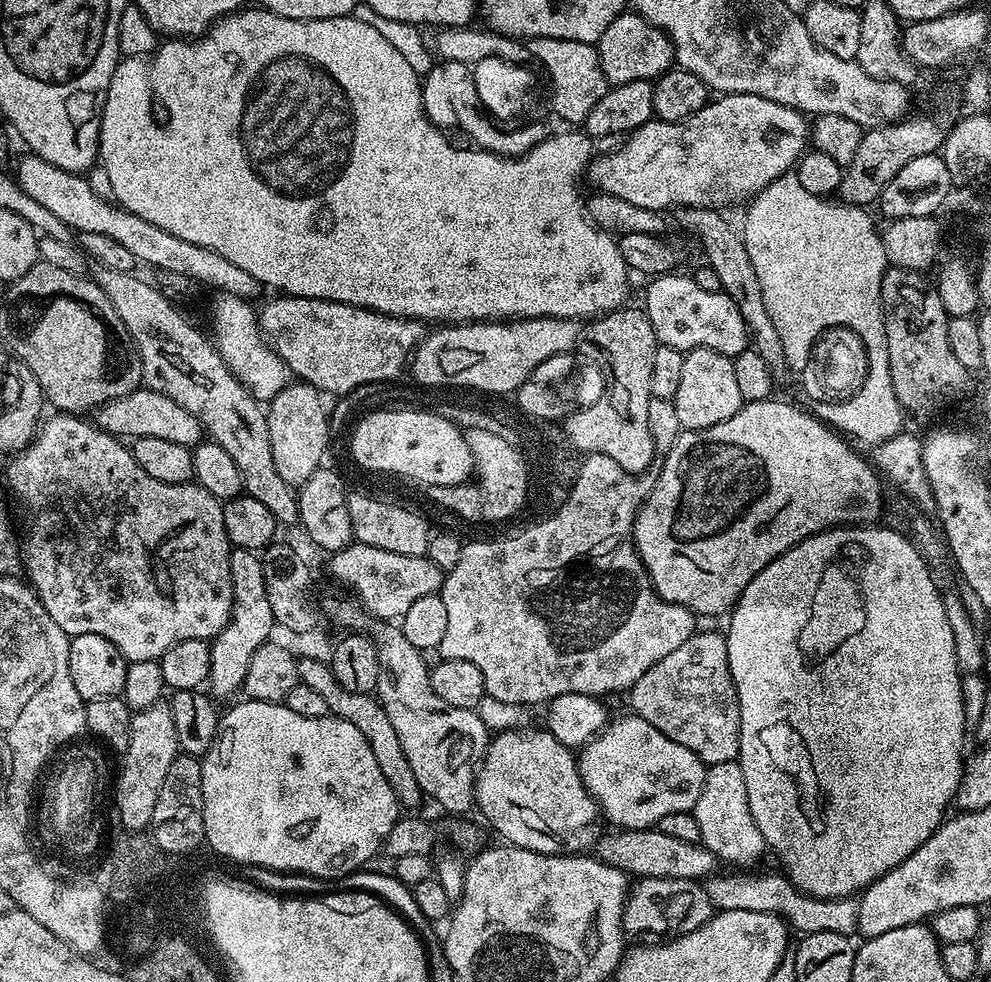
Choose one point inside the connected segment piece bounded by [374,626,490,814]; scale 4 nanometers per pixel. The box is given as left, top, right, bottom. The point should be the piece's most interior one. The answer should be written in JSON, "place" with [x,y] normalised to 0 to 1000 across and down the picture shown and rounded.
{"place":[444,755]}

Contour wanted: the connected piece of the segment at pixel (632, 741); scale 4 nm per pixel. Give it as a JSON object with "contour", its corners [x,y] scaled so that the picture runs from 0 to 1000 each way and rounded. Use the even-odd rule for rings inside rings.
{"contour":[[[641,727],[626,729],[622,734],[610,736],[583,766],[583,783],[589,802],[598,815],[602,824],[615,835],[615,840],[623,844],[657,843],[672,829],[698,827],[704,817],[704,809],[708,807],[708,796],[712,780],[700,768],[700,764],[692,764],[692,760],[684,760],[668,743],[660,743],[652,731]]]}

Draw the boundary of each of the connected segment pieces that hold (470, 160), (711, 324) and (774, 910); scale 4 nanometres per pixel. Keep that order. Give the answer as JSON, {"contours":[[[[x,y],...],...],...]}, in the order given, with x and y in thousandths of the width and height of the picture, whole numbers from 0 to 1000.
{"contours":[[[[250,6],[250,7],[247,7],[247,8],[246,8],[246,9],[245,9],[245,10],[239,10],[239,11],[237,11],[237,12],[235,12],[235,13],[233,13],[233,14],[231,14],[231,15],[229,15],[229,16],[223,16],[223,17],[222,17],[222,18],[221,18],[221,19],[220,19],[220,20],[218,20],[218,21],[217,21],[217,23],[215,23],[215,24],[214,24],[214,25],[213,25],[213,27],[211,27],[211,29],[210,29],[210,30],[209,30],[209,32],[207,32],[207,33],[206,33],[206,34],[205,34],[205,35],[202,35],[202,36],[199,36],[199,37],[198,37],[198,38],[197,38],[197,39],[170,39],[170,40],[166,40],[166,42],[168,42],[168,43],[166,43],[166,45],[165,45],[165,42],[164,42],[164,44],[162,44],[162,45],[161,45],[161,46],[160,46],[160,48],[158,48],[158,50],[157,50],[157,52],[156,52],[156,53],[154,53],[154,54],[153,54],[153,56],[152,56],[152,58],[151,58],[151,59],[146,59],[146,58],[144,58],[144,57],[127,57],[127,58],[124,58],[124,60],[122,60],[122,61],[121,61],[121,62],[120,62],[120,64],[118,64],[118,67],[117,67],[117,70],[116,70],[116,71],[115,71],[115,75],[114,75],[114,76],[113,76],[113,82],[112,82],[112,84],[111,84],[111,92],[110,92],[110,93],[109,93],[109,99],[108,99],[108,100],[107,100],[107,104],[106,104],[106,105],[105,105],[105,114],[104,114],[104,115],[103,115],[103,117],[102,117],[102,118],[101,118],[101,154],[100,154],[100,156],[99,156],[99,159],[100,159],[100,162],[101,162],[101,163],[102,163],[102,164],[103,164],[103,170],[104,170],[104,173],[105,173],[105,176],[107,176],[107,177],[108,177],[108,178],[109,178],[109,180],[110,180],[110,181],[111,181],[111,189],[115,189],[115,204],[116,204],[116,207],[117,207],[117,208],[118,208],[118,209],[120,209],[120,211],[122,211],[122,212],[124,212],[124,213],[125,213],[125,215],[126,215],[126,216],[134,216],[134,217],[135,217],[135,218],[139,218],[139,222],[147,222],[147,226],[151,226],[151,227],[152,227],[152,228],[154,228],[154,229],[155,229],[155,230],[159,230],[159,231],[160,231],[160,232],[162,232],[162,233],[163,233],[163,234],[168,234],[168,235],[169,235],[169,236],[171,236],[171,237],[172,237],[172,238],[176,238],[176,239],[177,239],[177,240],[179,240],[179,241],[180,241],[180,242],[188,242],[188,246],[196,246],[196,251],[208,251],[208,255],[216,255],[216,256],[217,256],[217,257],[219,257],[219,258],[220,258],[220,259],[224,259],[224,263],[232,263],[232,267],[236,267],[236,271],[240,271],[240,272],[241,272],[241,273],[242,273],[242,274],[244,274],[244,275],[249,275],[249,276],[250,276],[250,277],[251,277],[251,278],[252,278],[252,279],[256,279],[256,283],[260,283],[260,287],[261,287],[261,288],[262,288],[262,289],[263,289],[263,290],[264,290],[264,291],[269,291],[269,292],[270,292],[270,289],[271,289],[271,291],[272,291],[272,292],[274,292],[274,293],[280,293],[280,295],[281,295],[281,296],[280,296],[280,298],[283,298],[283,299],[290,299],[290,300],[293,300],[293,301],[308,301],[308,302],[309,302],[309,303],[321,303],[321,304],[322,304],[322,305],[336,305],[336,307],[337,307],[337,308],[345,308],[345,309],[346,309],[346,310],[356,310],[356,311],[357,311],[357,312],[361,312],[361,313],[362,313],[362,314],[372,314],[372,315],[373,315],[373,316],[374,316],[374,317],[375,317],[375,318],[384,318],[384,319],[385,319],[385,320],[390,320],[390,321],[391,321],[391,322],[410,322],[410,323],[413,323],[413,324],[415,324],[415,325],[418,325],[418,326],[422,326],[422,327],[425,327],[425,328],[433,328],[433,327],[432,327],[432,326],[444,326],[444,327],[440,327],[440,328],[505,328],[505,327],[508,327],[508,326],[509,326],[509,325],[510,325],[510,324],[532,324],[532,323],[535,323],[535,322],[572,322],[572,323],[574,323],[574,324],[586,324],[586,323],[585,323],[585,322],[595,322],[595,323],[594,323],[594,324],[601,324],[601,323],[604,323],[604,322],[605,322],[605,321],[606,321],[606,320],[608,320],[608,319],[612,319],[612,318],[616,318],[616,317],[619,317],[619,316],[622,316],[622,315],[625,315],[625,314],[626,314],[626,313],[627,313],[627,311],[629,311],[629,310],[626,310],[626,309],[628,309],[628,308],[629,308],[629,305],[630,305],[630,300],[632,300],[632,299],[633,299],[633,297],[634,297],[634,281],[636,281],[636,274],[635,274],[635,272],[634,272],[634,269],[633,269],[633,267],[631,267],[631,266],[630,266],[630,265],[629,265],[629,263],[628,263],[628,259],[626,259],[626,258],[625,258],[625,251],[624,251],[624,248],[623,248],[623,245],[622,245],[622,244],[621,244],[621,243],[619,243],[619,241],[618,241],[618,240],[617,240],[617,239],[615,239],[615,237],[612,237],[612,236],[606,236],[606,235],[605,235],[605,233],[604,233],[604,232],[602,232],[602,231],[601,231],[601,229],[600,229],[600,228],[598,228],[598,227],[597,227],[597,225],[596,225],[596,224],[594,224],[594,223],[593,223],[593,221],[592,221],[592,219],[591,219],[591,212],[590,212],[590,209],[589,209],[589,208],[588,208],[588,207],[587,207],[587,200],[586,200],[586,204],[585,204],[585,196],[584,196],[584,193],[583,193],[583,192],[581,192],[581,181],[582,181],[582,180],[583,180],[583,179],[584,179],[584,177],[585,177],[585,180],[586,180],[586,177],[587,177],[587,174],[588,174],[588,173],[589,173],[589,172],[590,172],[590,171],[591,171],[591,170],[592,170],[592,169],[593,169],[593,167],[594,167],[594,165],[595,165],[595,164],[596,164],[596,163],[597,163],[597,162],[598,162],[598,159],[599,159],[599,154],[598,154],[598,155],[597,155],[597,147],[599,147],[599,143],[598,143],[598,140],[596,140],[596,138],[594,138],[594,137],[593,137],[593,135],[592,135],[592,134],[590,134],[590,133],[588,133],[588,132],[569,132],[569,133],[573,133],[573,134],[565,134],[565,135],[563,135],[563,136],[562,136],[562,138],[557,138],[557,137],[554,137],[554,138],[553,138],[553,140],[552,140],[552,141],[551,141],[551,142],[550,142],[550,143],[548,143],[548,144],[547,144],[547,145],[546,145],[546,146],[545,146],[545,147],[541,147],[541,148],[539,148],[539,150],[537,150],[537,152],[536,152],[536,153],[534,153],[534,155],[530,155],[530,156],[529,156],[529,158],[527,158],[527,159],[525,159],[525,160],[522,160],[522,161],[521,161],[521,162],[517,162],[517,161],[510,161],[510,160],[507,160],[507,159],[501,159],[501,158],[499,158],[499,157],[497,157],[497,156],[496,156],[496,155],[489,155],[489,154],[487,154],[487,153],[477,153],[477,152],[476,152],[476,151],[475,151],[475,150],[472,150],[472,151],[473,151],[473,152],[472,152],[472,151],[456,151],[456,147],[455,147],[455,145],[454,145],[454,144],[452,144],[452,143],[451,143],[451,141],[450,141],[450,140],[448,140],[448,137],[449,137],[449,135],[448,135],[448,134],[447,134],[447,133],[445,133],[445,131],[443,131],[443,130],[441,130],[441,129],[440,129],[440,127],[439,127],[439,126],[437,126],[437,125],[436,125],[436,123],[435,123],[435,122],[433,122],[433,121],[432,121],[432,117],[431,117],[431,116],[430,116],[430,115],[428,115],[428,96],[427,96],[427,93],[426,93],[426,81],[425,81],[425,78],[422,78],[422,77],[420,77],[420,76],[419,76],[419,75],[418,75],[418,71],[414,71],[414,67],[413,67],[413,65],[412,65],[412,64],[411,64],[411,63],[410,63],[410,59],[406,59],[406,55],[402,55],[402,51],[398,51],[398,47],[394,47],[394,43],[390,43],[390,39],[385,39],[385,35],[381,35],[381,31],[377,31],[377,26],[376,26],[376,25],[375,25],[375,24],[370,24],[370,23],[369,23],[369,22],[361,22],[361,18],[357,18],[357,17],[356,17],[356,16],[355,16],[355,15],[354,15],[354,16],[342,16],[342,17],[341,17],[341,18],[337,18],[337,19],[336,19],[336,20],[298,20],[298,19],[297,19],[297,18],[285,18],[285,17],[284,17],[284,16],[282,16],[282,15],[281,15],[281,14],[276,14],[276,13],[275,13],[275,12],[272,12],[272,11],[269,11],[269,10],[267,10],[267,9],[265,9],[265,8],[263,8],[263,7],[261,7],[261,6],[255,6],[255,8],[253,8],[253,6]]],[[[663,280],[650,301],[649,313],[666,350],[680,352],[688,359],[697,358],[700,354],[715,354],[740,365],[756,353],[755,330],[741,303],[737,303],[730,295],[716,299],[713,295],[706,294],[697,280],[680,280]]],[[[735,886],[732,892],[718,890],[709,897],[710,909],[716,914],[719,926],[761,927],[769,931],[781,931],[787,934],[796,946],[816,949],[841,949],[856,953],[864,949],[865,918],[860,914],[846,916],[826,916],[823,912],[815,912],[802,904],[799,897],[790,890],[784,892],[751,892],[750,887]]]]}

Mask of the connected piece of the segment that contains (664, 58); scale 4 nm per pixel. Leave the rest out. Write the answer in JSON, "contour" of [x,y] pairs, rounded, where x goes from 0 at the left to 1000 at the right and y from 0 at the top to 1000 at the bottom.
{"contour":[[[631,10],[624,18],[620,18],[620,22],[612,26],[612,35],[607,35],[603,48],[607,69],[615,87],[631,86],[641,81],[661,82],[662,78],[673,73],[680,65],[677,38],[641,10]]]}

